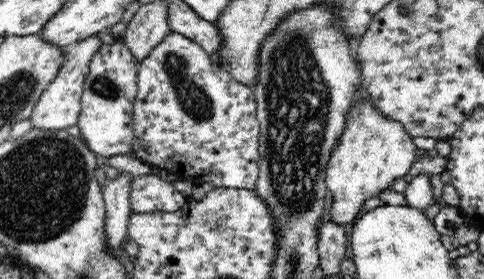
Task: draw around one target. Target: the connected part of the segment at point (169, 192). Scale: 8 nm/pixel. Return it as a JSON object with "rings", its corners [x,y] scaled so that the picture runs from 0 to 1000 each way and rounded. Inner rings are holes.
{"rings":[[[324,627],[283,631],[269,681],[269,724],[277,763],[360,763],[376,749],[388,710],[364,681],[360,659]]]}

